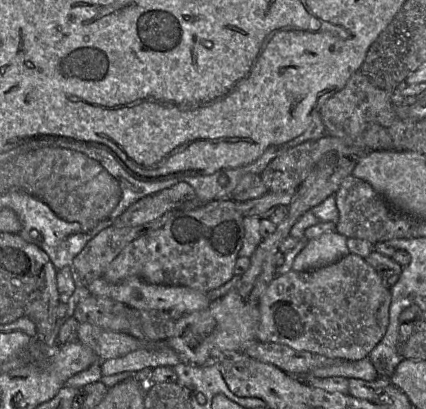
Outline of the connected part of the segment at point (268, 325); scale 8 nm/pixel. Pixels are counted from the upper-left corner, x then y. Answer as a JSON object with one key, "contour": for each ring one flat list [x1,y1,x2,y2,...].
{"contour":[[349,253,340,260,325,267,305,272,290,272,276,276,263,293,260,302,258,304,260,312,260,321,256,331,256,338,263,343,280,343,288,345,289,347,299,350,308,351,315,354,323,355,335,360,348,360,357,361,363,358,367,358,372,349,378,344,378,342,384,336,388,323,389,323,389,307,391,304,391,289,384,286,381,277,371,267,364,258]]}

